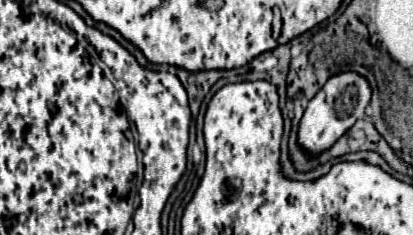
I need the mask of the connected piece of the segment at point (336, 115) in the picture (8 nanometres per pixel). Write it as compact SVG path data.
M343 72L327 80L327 84L311 98L305 108L305 114L299 122L297 144L309 152L311 156L319 156L329 150L359 118L363 118L363 110L369 104L371 88L363 76L355 76L355 72Z

